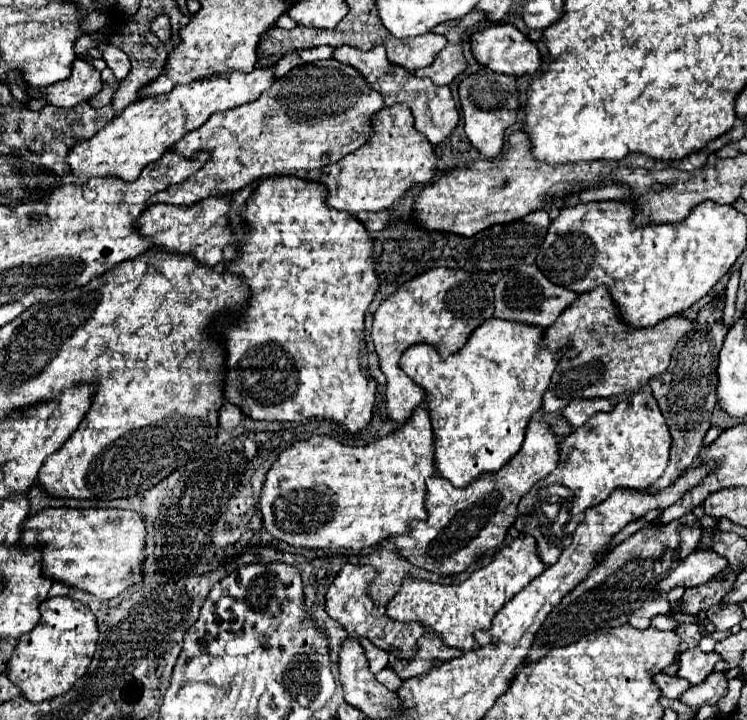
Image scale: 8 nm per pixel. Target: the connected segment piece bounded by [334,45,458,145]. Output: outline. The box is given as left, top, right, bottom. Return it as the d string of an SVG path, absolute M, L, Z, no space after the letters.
M344 45L344 47L338 47L334 51L334 59L342 61L342 63L352 63L356 69L360 69L360 73L364 73L364 77L368 79L368 85L384 95L386 105L396 105L396 103L408 105L412 115L414 115L416 129L430 143L434 143L434 145L442 143L456 129L456 125L458 125L458 109L456 109L450 87L448 85L444 85L444 87L434 85L428 77L420 79L412 71L408 71L404 67L396 67L394 63L388 61L386 51L384 51L382 45L376 45L370 51L360 51L356 47Z

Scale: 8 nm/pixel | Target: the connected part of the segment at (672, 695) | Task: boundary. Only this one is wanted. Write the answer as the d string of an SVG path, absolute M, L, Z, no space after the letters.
M658 673L652 677L652 681L658 685L658 689L662 691L662 697L668 697L668 699L678 699L690 685L680 679L680 677L670 677L666 673Z

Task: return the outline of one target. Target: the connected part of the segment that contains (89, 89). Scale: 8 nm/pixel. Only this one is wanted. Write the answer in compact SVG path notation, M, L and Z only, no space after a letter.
M76 59L72 67L72 75L60 83L52 83L46 87L32 87L22 81L22 85L28 97L34 97L34 99L40 97L50 105L70 109L82 101L88 101L92 95L96 95L102 87L102 79L100 79L100 71L96 71L90 63Z

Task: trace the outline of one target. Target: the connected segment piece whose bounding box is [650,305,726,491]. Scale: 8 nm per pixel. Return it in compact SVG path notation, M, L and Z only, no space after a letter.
M710 305L702 307L700 315L696 317L696 323L700 327L696 331L688 333L684 339L680 339L680 343L676 345L676 349L672 353L668 371L664 375L652 379L652 385L650 385L652 393L660 405L662 415L666 417L666 423L670 427L670 435L672 435L672 451L670 451L668 467L666 467L664 475L650 487L652 491L668 487L668 483L672 483L672 479L676 479L676 475L680 475L680 471L688 469L698 459L698 453L702 449L702 439L704 439L706 431L710 429L712 411L718 401L718 397L716 397L718 353L720 353L722 341L726 337L726 327L722 327L720 321L722 321L722 311L718 311Z

